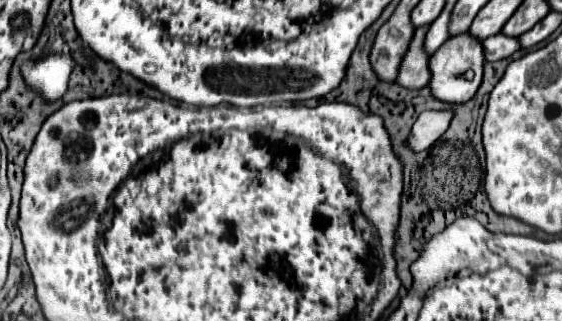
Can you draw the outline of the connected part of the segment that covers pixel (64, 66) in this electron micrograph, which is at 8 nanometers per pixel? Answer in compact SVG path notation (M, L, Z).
M47 56L43 60L25 62L21 70L29 88L37 90L47 102L53 102L67 92L73 66L71 56Z

